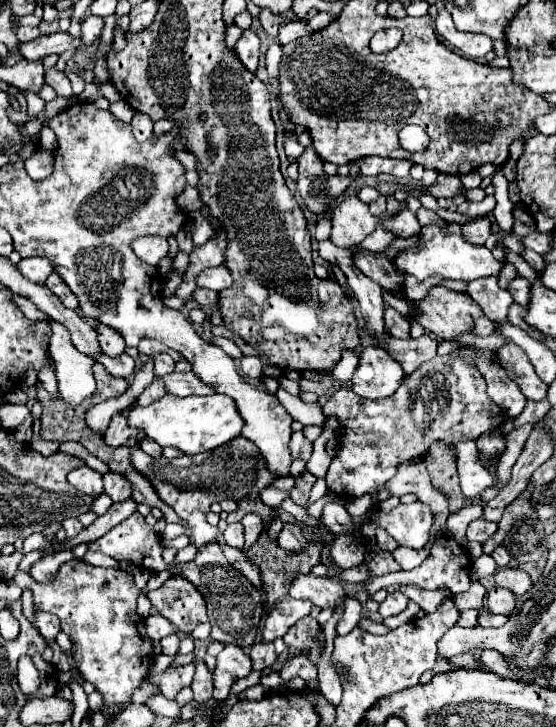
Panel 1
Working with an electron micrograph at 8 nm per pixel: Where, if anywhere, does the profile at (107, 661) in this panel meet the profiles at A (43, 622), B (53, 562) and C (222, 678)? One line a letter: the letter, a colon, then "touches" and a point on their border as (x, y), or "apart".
A: touches (54, 614)
B: touches (51, 578)
C: apart

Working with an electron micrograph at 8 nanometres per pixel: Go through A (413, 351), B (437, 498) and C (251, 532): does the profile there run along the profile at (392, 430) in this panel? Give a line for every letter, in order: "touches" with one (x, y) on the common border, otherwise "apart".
A: touches (419, 366)
B: touches (398, 467)
C: apart

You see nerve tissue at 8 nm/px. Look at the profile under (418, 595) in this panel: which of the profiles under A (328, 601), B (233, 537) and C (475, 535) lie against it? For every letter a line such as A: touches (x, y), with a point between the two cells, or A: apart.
A: apart
B: apart
C: apart

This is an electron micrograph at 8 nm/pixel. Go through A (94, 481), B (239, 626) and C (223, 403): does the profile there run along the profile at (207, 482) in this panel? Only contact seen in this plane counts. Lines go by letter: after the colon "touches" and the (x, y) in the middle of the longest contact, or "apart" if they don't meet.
A: apart
B: touches (206, 544)
C: touches (212, 449)

